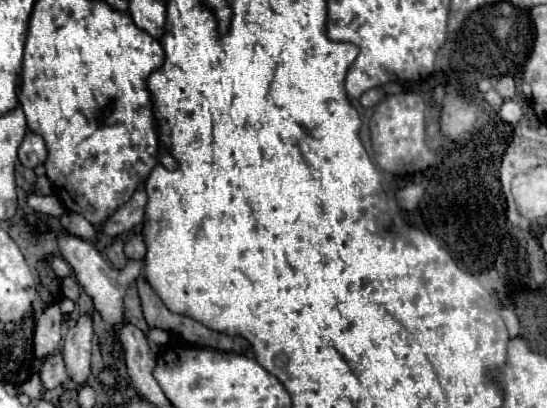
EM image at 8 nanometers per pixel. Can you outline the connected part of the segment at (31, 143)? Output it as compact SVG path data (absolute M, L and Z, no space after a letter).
M27 132L21 146L19 146L19 160L25 168L35 168L37 164L43 164L47 158L45 142L39 134Z

